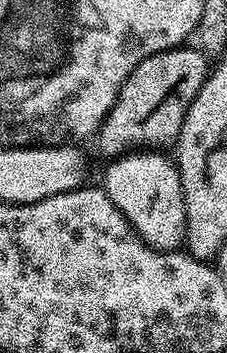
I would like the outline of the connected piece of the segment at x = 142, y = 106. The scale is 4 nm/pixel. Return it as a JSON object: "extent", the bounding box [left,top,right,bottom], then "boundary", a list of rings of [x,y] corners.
{"extent":[97,44,209,160],"boundary":[[[184,44],[176,46],[173,50],[157,52],[141,60],[141,64],[137,64],[137,68],[129,72],[125,84],[121,84],[121,92],[113,108],[97,131],[99,150],[103,154],[108,154],[108,159],[114,160],[125,154],[142,151],[144,148],[174,147],[178,143],[181,124],[185,124],[185,112],[189,112],[189,104],[193,104],[197,92],[201,92],[209,73],[207,55],[198,48],[190,50],[189,47],[190,45]]]}

